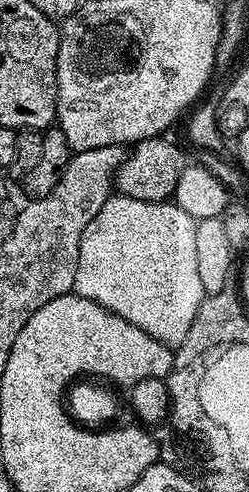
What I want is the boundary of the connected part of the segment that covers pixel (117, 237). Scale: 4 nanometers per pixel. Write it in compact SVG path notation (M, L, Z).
M120 194L110 196L109 201L103 206L103 210L99 210L99 214L95 214L95 218L91 218L87 230L83 230L83 238L79 246L79 266L75 270L73 292L103 306L108 312L113 312L119 318L130 320L135 326L139 326L139 330L151 334L151 338L170 346L178 346L187 338L188 331L192 329L195 322L195 314L199 314L199 306L207 295L203 290L203 282L199 282L199 269L195 262L195 221L172 202L156 204Z

